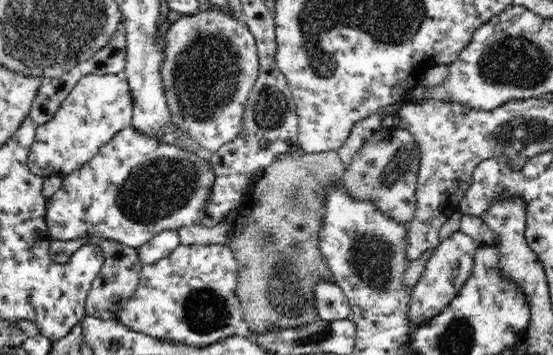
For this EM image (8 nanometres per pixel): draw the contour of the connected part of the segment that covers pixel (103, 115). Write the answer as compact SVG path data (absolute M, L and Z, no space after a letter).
M123 74L82 76L60 104L54 117L36 126L35 139L29 155L30 171L41 178L68 175L92 159L100 147L122 128L130 125L132 115L132 88Z

